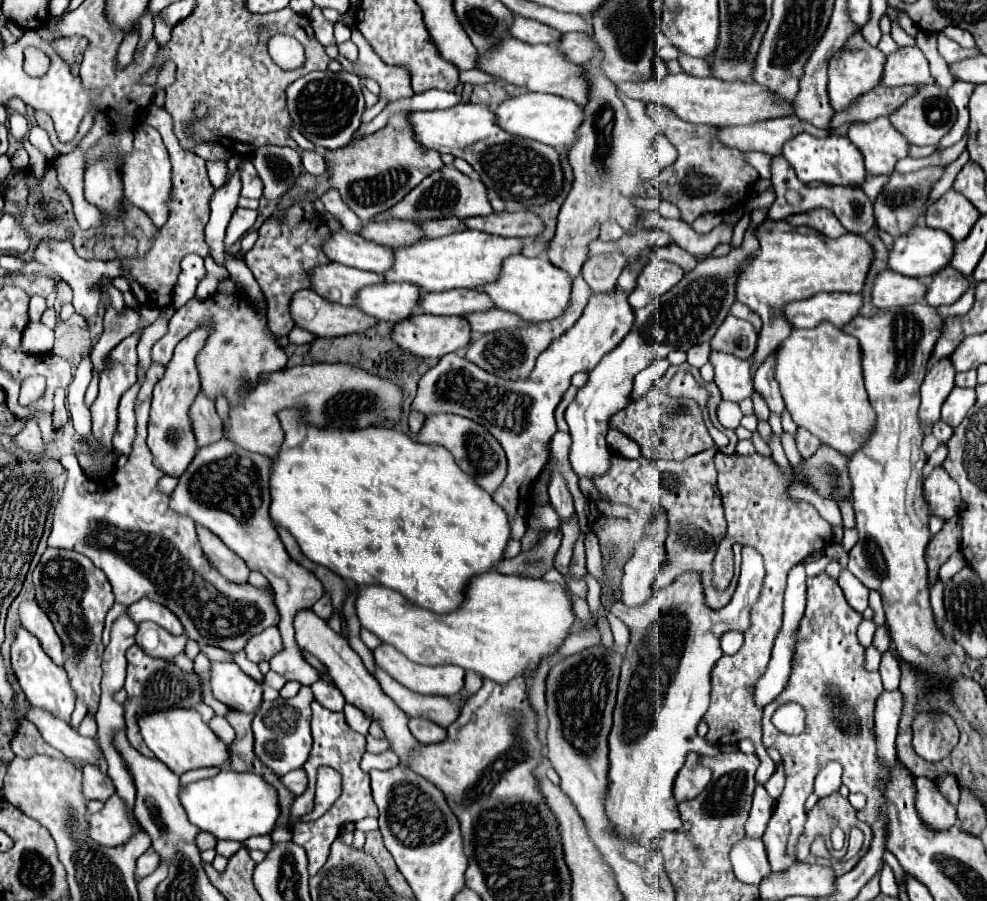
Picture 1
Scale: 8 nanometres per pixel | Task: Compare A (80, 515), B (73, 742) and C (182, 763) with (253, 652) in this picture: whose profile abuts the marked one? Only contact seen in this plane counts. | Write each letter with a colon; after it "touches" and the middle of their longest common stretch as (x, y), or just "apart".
A: touches (257, 634)
B: apart
C: apart

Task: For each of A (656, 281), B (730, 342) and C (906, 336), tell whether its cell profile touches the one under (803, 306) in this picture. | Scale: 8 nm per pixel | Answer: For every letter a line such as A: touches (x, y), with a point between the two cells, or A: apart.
A: apart
B: apart
C: touches (850, 321)

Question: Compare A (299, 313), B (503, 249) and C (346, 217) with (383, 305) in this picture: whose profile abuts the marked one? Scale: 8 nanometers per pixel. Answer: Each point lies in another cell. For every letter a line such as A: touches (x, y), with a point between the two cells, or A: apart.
A: touches (365, 312)
B: touches (404, 282)
C: apart

